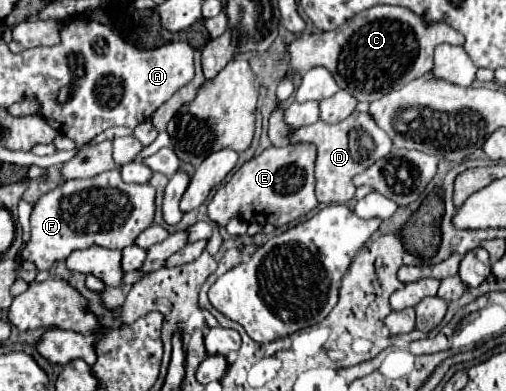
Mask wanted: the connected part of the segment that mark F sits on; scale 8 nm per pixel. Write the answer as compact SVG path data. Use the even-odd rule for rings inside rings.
M119 169L95 175L91 179L71 179L37 199L31 213L31 239L23 251L23 259L35 263L37 271L43 271L43 269L51 269L55 261L67 259L69 253L77 249L87 249L91 245L99 245L107 249L125 249L135 243L141 231L153 225L153 217L155 217L155 189L151 185L125 183L121 179Z

